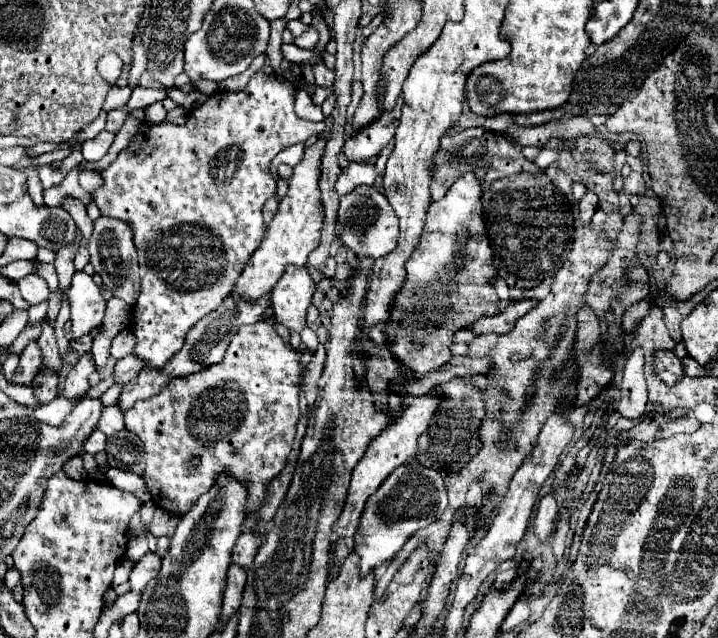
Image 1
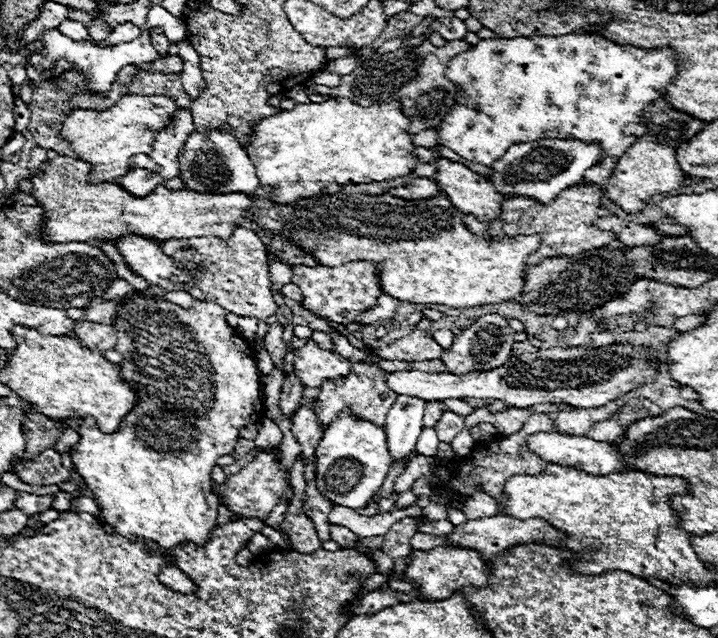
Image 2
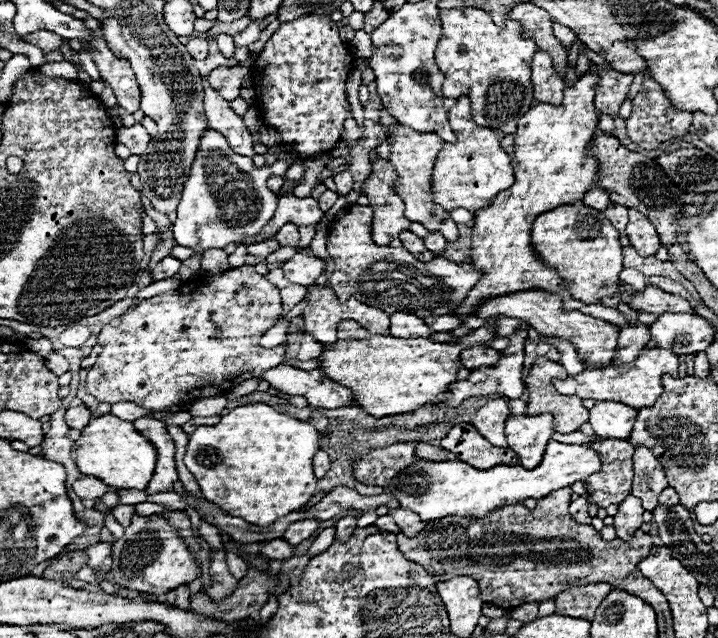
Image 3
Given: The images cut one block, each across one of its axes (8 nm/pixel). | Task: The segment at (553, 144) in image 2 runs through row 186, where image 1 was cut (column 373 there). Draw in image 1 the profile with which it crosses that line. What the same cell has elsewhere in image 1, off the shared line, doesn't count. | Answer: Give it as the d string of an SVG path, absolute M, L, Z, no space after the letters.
M416 462L396 468L378 488L378 492L368 498L366 514L362 514L358 534L354 536L354 550L358 550L362 558L360 574L366 576L370 570L378 568L386 560L392 560L416 530L440 520L446 506L448 498L444 480L436 470L424 468Z

